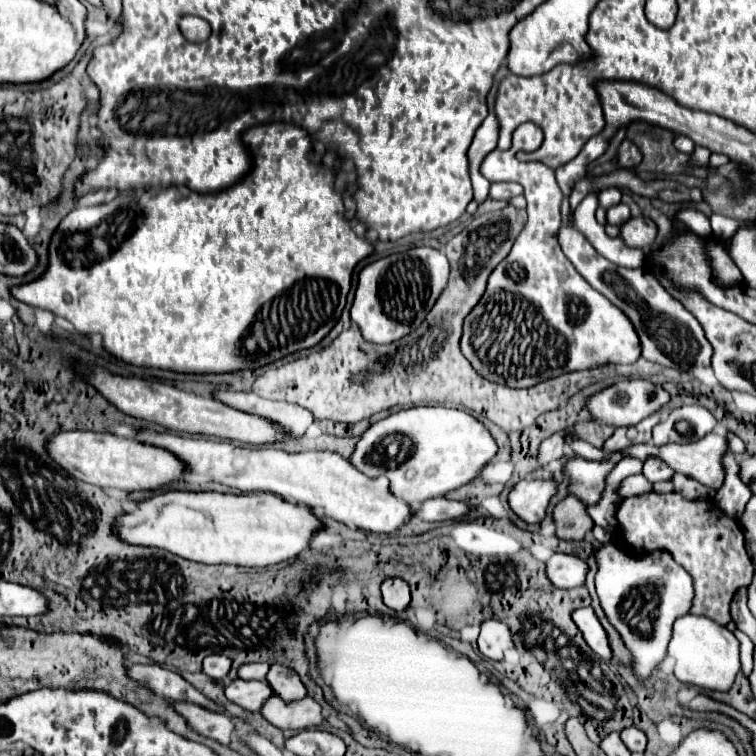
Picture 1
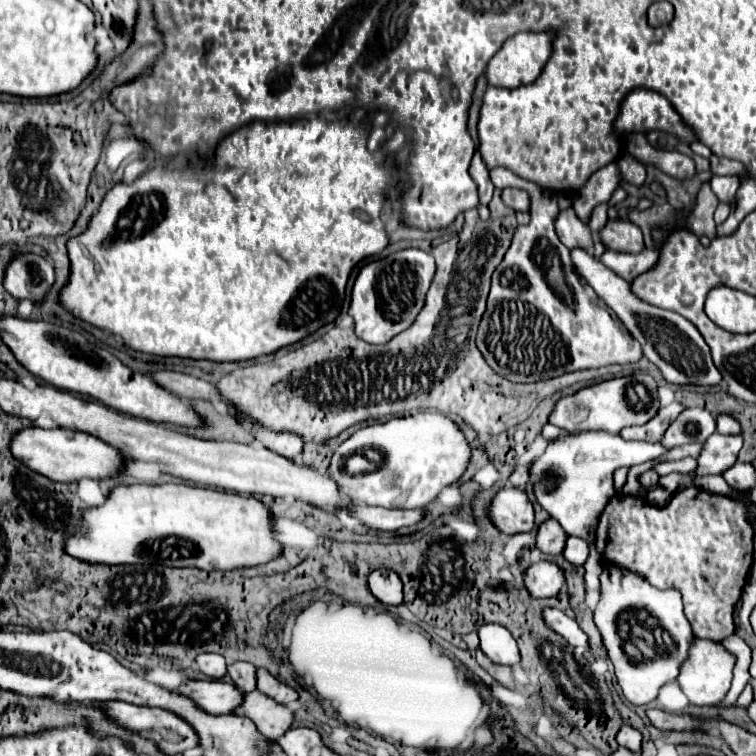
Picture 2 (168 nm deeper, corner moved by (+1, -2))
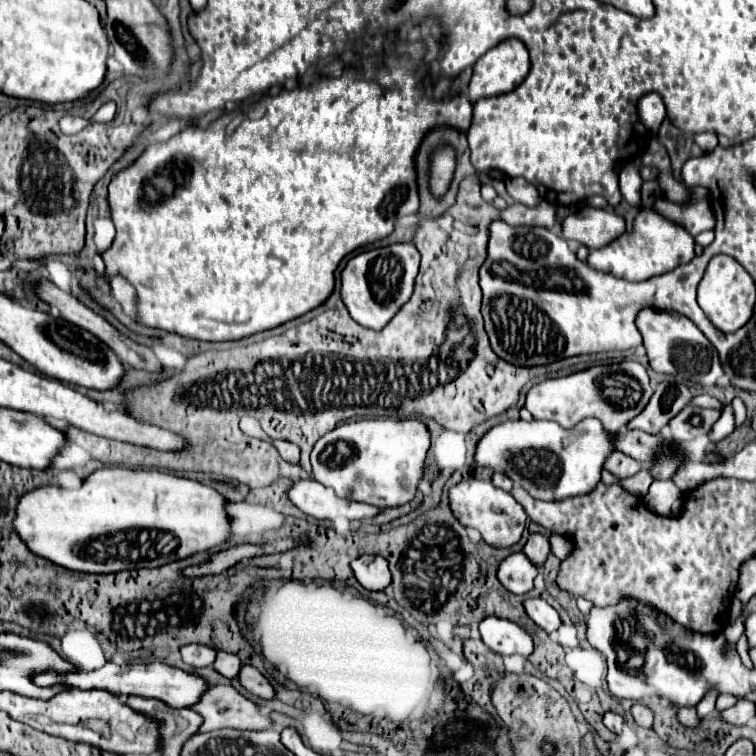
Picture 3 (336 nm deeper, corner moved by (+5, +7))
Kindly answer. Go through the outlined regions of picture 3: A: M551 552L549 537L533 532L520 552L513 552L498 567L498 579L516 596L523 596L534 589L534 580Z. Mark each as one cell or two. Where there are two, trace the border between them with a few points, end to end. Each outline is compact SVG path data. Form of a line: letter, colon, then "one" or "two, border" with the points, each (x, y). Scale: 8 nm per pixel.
A: two, border (521, 551), (531, 560), (540, 566)

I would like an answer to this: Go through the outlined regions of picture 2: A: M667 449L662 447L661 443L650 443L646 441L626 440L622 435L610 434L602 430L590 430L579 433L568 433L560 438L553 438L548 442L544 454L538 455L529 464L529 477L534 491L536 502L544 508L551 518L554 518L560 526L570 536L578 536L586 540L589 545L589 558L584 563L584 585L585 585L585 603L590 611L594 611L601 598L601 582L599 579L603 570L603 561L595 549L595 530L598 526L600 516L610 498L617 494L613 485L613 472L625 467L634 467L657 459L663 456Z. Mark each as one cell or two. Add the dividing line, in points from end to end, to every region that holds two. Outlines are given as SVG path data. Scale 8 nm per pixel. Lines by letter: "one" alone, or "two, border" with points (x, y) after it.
A: one

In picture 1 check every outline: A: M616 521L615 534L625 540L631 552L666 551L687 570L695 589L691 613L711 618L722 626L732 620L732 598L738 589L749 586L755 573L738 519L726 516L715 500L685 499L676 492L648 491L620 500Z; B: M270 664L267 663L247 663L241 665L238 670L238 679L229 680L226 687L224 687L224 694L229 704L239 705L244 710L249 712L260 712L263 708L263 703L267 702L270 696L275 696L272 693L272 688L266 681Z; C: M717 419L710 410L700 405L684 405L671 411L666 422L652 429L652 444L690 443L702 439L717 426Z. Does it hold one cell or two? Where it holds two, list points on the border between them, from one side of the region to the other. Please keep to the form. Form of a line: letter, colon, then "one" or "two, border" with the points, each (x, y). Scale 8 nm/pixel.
A: one
B: two, border (238, 679), (252, 679), (265, 681)
C: one

